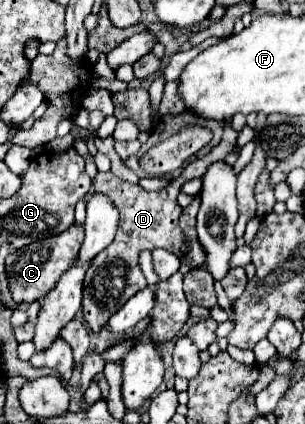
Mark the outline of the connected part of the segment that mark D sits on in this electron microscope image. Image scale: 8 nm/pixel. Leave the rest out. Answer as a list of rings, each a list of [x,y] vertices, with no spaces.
[[[225,121],[225,131],[223,131],[223,141],[205,157],[199,157],[195,161],[191,161],[185,171],[181,173],[181,177],[173,179],[169,183],[167,189],[163,191],[145,191],[139,185],[131,185],[125,183],[123,179],[115,177],[111,171],[109,173],[97,173],[97,177],[93,179],[93,191],[103,193],[107,197],[113,199],[115,207],[121,211],[121,219],[119,219],[119,231],[113,239],[113,243],[103,249],[93,261],[91,267],[85,275],[85,287],[83,287],[83,319],[87,321],[87,325],[91,327],[93,333],[99,333],[107,321],[111,319],[111,315],[115,315],[115,311],[119,311],[129,297],[133,297],[139,289],[143,289],[147,285],[137,257],[143,249],[155,249],[155,247],[163,247],[171,253],[179,253],[181,245],[183,245],[183,231],[179,227],[179,215],[181,215],[181,207],[177,205],[177,195],[181,191],[181,185],[189,179],[201,177],[207,167],[215,161],[223,161],[227,153],[231,153],[235,149],[235,141],[237,141],[237,131],[231,127],[231,121]]]

